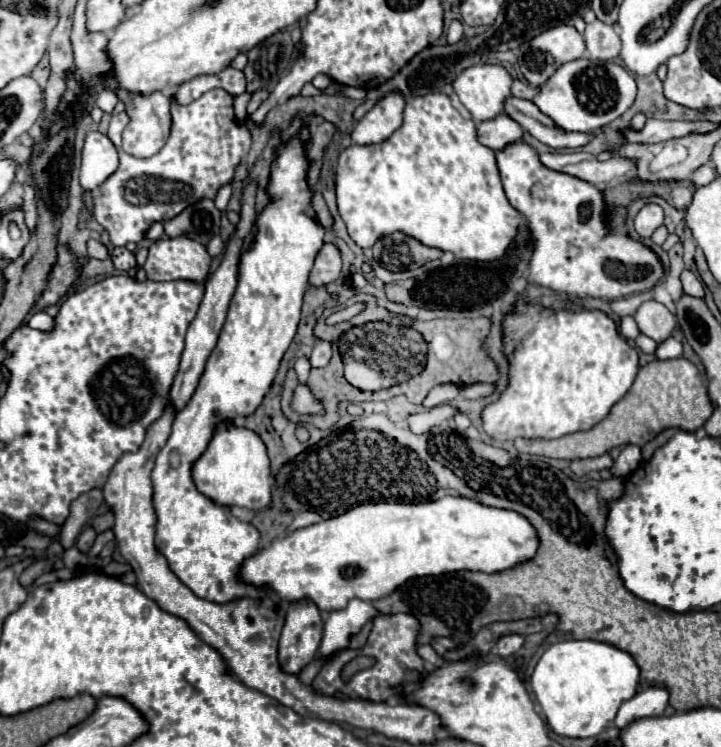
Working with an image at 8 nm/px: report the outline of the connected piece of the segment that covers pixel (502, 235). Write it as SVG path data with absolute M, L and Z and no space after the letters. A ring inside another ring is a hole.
M441 92L411 98L405 104L401 128L385 142L369 146L351 144L343 150L335 170L335 188L339 214L347 224L349 236L361 248L371 248L379 238L401 230L425 246L449 250L461 260L493 262L507 254L507 246L525 222L503 192L495 152L477 140L475 124L461 118L451 106L449 96Z

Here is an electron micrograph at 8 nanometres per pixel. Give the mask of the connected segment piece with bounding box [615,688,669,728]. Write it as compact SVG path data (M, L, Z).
M647 688L641 694L637 692L631 700L627 700L627 702L621 704L621 708L617 712L617 718L615 718L615 724L619 728L623 728L631 720L637 720L637 718L661 716L663 710L667 708L667 704L669 704L669 692L667 690Z

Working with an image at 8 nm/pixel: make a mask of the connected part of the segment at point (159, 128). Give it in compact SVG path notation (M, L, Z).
M117 90L117 96L129 106L127 114L131 116L131 122L127 124L125 132L123 132L123 150L135 158L149 158L153 154L157 154L157 150L161 150L161 146L165 146L165 142L169 140L171 134L171 98L163 92L155 92L149 96L129 96L123 90Z

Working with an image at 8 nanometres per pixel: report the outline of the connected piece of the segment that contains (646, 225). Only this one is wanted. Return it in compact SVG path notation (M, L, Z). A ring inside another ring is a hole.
M657 204L645 206L637 216L635 216L635 232L641 238L651 238L651 234L663 224L663 210Z

